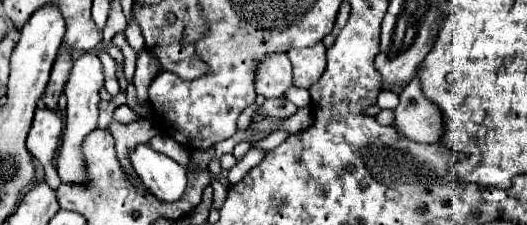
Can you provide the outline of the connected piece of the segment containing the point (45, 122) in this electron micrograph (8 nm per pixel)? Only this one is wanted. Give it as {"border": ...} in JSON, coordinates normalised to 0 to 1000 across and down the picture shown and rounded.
{"border":[[[68,484],[65,547],[49,618],[49,653],[87,751],[87,813],[102,840],[118,813],[106,769],[106,742],[99,733],[99,698],[110,653],[114,600],[118,600],[114,511],[99,484]]]}

